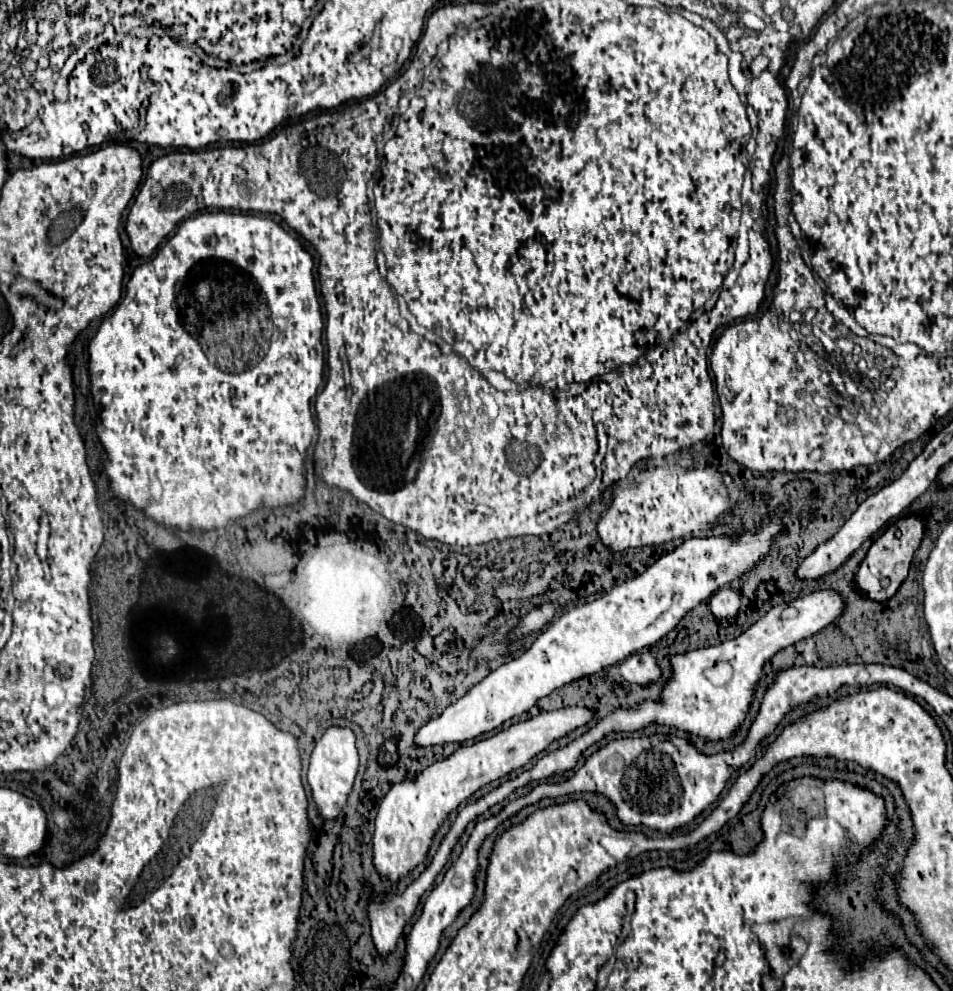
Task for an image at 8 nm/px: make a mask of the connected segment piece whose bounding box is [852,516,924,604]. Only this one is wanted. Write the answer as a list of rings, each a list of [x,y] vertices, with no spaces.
[[[906,516],[906,518],[900,518],[896,524],[892,524],[870,546],[866,558],[860,562],[860,568],[852,578],[854,590],[860,592],[864,598],[870,598],[878,604],[890,600],[896,594],[896,590],[900,588],[900,584],[906,580],[910,562],[914,558],[916,548],[920,546],[922,536],[924,536],[924,518],[920,518],[920,516]]]

